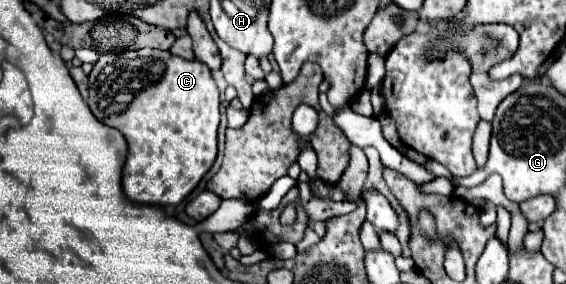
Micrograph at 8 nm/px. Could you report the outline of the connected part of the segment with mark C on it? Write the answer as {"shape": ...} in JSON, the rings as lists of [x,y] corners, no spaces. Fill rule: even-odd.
{"shape":[[[149,49],[147,59],[139,59],[139,53],[131,51],[105,53],[89,73],[87,105],[103,125],[119,129],[127,139],[129,153],[123,167],[123,191],[135,203],[179,205],[199,185],[217,157],[219,91],[209,67],[201,61],[187,61],[161,49]]]}

